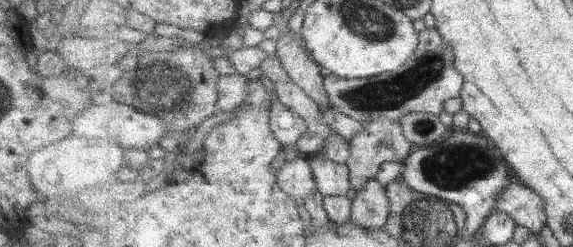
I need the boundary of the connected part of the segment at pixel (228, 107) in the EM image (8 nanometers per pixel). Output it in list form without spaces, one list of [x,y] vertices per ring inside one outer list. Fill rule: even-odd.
[[[239,73],[225,74],[220,77],[218,85],[218,111],[237,111],[246,103],[249,82],[253,76]]]

